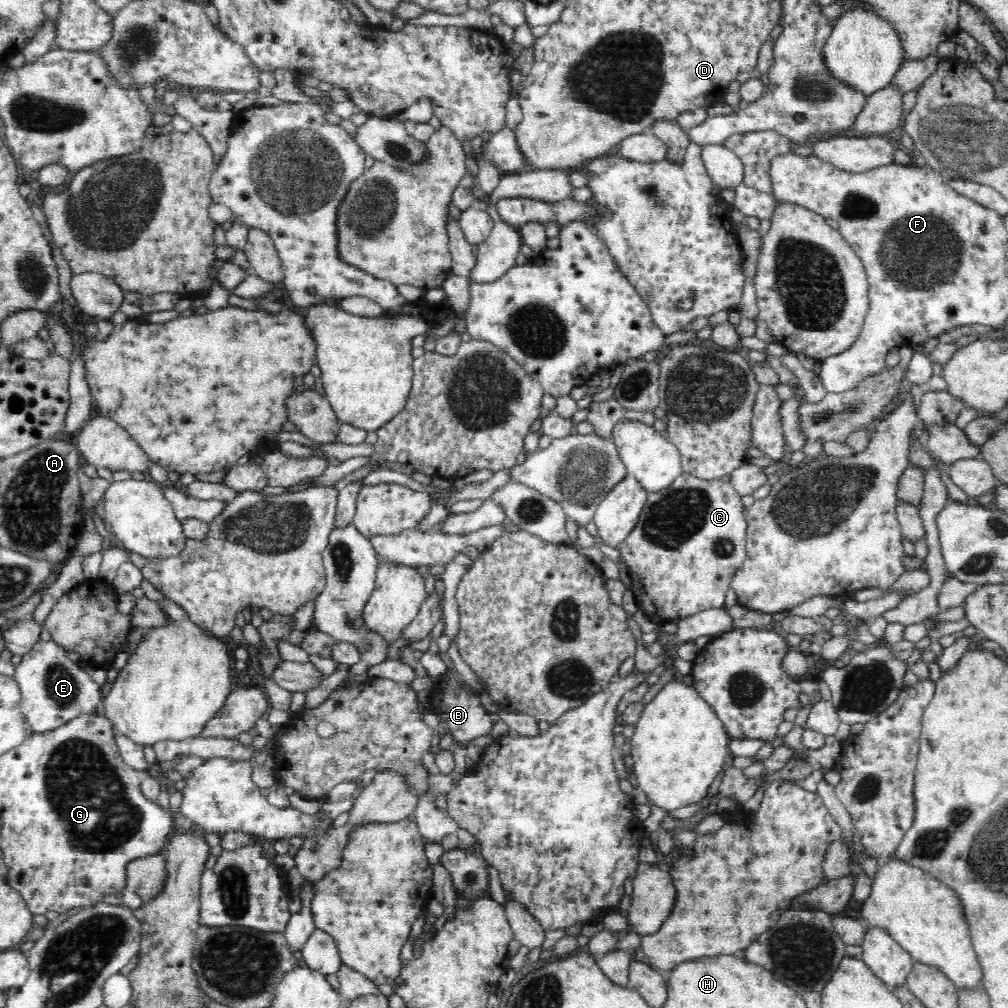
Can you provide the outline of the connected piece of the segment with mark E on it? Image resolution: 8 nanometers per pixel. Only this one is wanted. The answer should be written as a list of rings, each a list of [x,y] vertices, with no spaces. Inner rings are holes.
[[[38,639],[33,647],[22,655],[20,664],[15,666],[14,675],[11,677],[18,685],[20,710],[26,717],[33,734],[48,732],[61,724],[66,724],[66,722],[82,713],[94,713],[101,699],[101,687],[90,677],[90,674],[82,671],[77,663],[68,658],[68,652],[65,648],[52,640]]]

